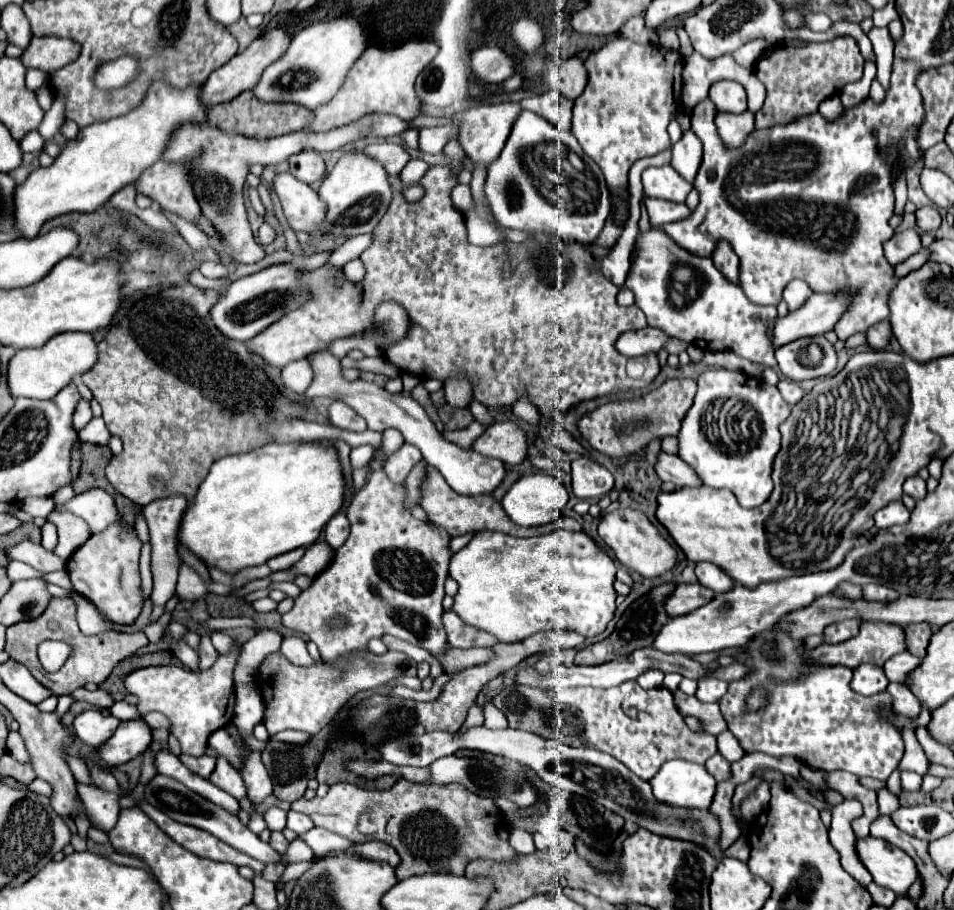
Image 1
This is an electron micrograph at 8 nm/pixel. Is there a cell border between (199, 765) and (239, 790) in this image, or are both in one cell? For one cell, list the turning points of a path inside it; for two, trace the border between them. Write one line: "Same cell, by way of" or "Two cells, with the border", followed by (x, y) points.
Two cells, with the border (209, 779), (210, 775), (214, 772), (217, 758)

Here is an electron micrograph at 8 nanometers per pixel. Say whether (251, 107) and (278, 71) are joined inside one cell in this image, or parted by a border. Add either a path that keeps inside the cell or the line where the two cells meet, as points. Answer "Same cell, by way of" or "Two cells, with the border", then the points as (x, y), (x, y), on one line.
Two cells, with the border (252, 90), (253, 94), (258, 99), (261, 99), (265, 102), (292, 102), (304, 106), (305, 108), (309, 107), (311, 110), (313, 110)

